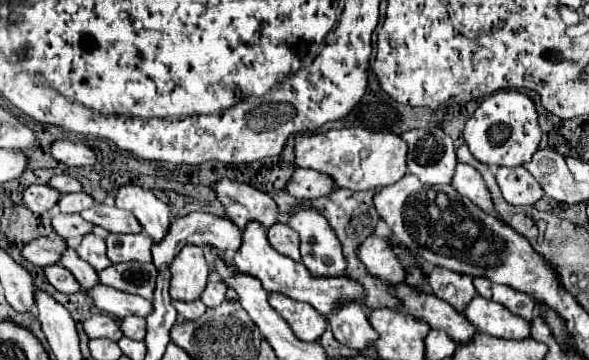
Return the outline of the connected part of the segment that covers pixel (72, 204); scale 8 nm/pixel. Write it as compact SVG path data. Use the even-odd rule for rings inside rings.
M83 191L61 195L57 201L57 207L61 213L81 213L83 209L89 209L91 205L93 205L93 197Z

